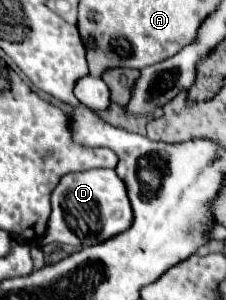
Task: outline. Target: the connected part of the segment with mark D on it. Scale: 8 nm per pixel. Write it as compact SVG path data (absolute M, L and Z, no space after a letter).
M91 168L65 174L51 194L51 206L53 212L41 244L59 242L71 246L91 246L127 230L133 222L125 184L115 170L109 168Z

